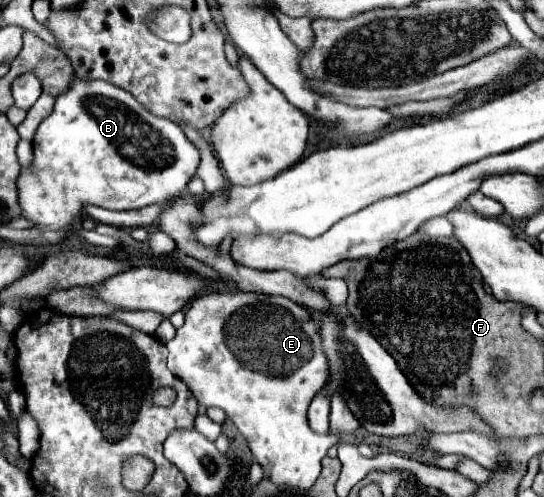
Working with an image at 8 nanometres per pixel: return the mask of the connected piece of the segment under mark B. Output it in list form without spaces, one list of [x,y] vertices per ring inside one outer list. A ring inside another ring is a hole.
[[[75,78],[71,88],[55,100],[55,108],[53,108],[51,116],[47,116],[39,124],[39,128],[35,132],[35,138],[33,138],[33,156],[35,156],[33,158],[33,170],[23,170],[21,178],[19,178],[19,200],[21,200],[23,216],[31,218],[31,222],[37,222],[39,230],[63,230],[63,228],[71,226],[75,216],[83,214],[85,204],[103,206],[107,210],[137,210],[137,208],[149,206],[149,204],[163,204],[163,202],[171,200],[171,196],[179,196],[187,188],[187,184],[195,178],[199,162],[201,162],[201,154],[199,154],[197,146],[187,140],[187,136],[183,134],[183,130],[175,122],[151,116],[151,112],[147,112],[135,98],[127,96],[127,92],[123,92],[121,88],[111,86],[109,82],[101,82],[101,80],[85,82],[85,80],[79,80],[79,78]]]

